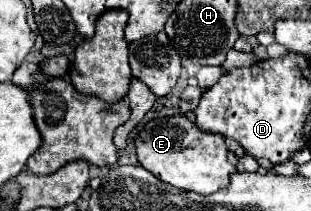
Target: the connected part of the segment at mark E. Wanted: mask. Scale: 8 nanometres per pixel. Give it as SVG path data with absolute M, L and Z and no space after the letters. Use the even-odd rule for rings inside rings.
M183 113L173 117L155 117L147 121L137 133L135 153L139 163L157 179L177 189L195 191L201 195L209 195L223 189L237 165L235 153L227 149L225 139L221 135L209 135L199 131L197 125L191 123Z

